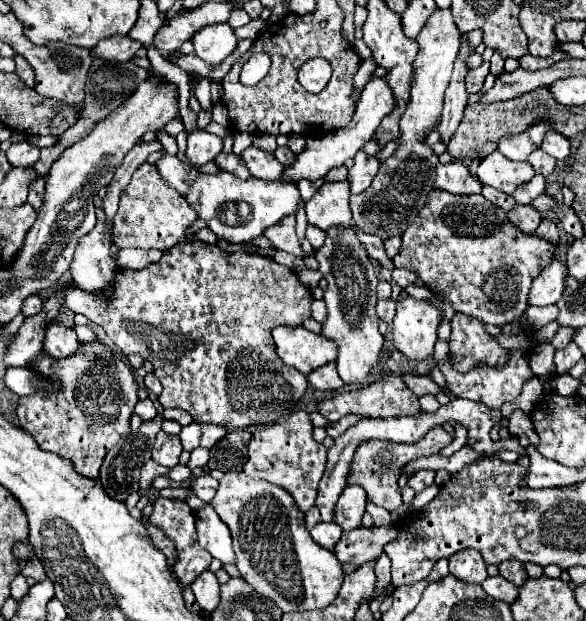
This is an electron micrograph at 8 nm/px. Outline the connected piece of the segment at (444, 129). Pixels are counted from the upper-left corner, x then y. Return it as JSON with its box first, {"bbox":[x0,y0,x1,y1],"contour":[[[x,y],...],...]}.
{"bbox":[437,36,475,146],"contour":[[[463,36],[463,42],[461,42],[461,52],[459,52],[459,58],[455,62],[455,70],[453,70],[453,76],[451,76],[451,82],[445,90],[445,102],[443,102],[443,110],[441,110],[441,122],[437,126],[437,132],[441,136],[441,142],[447,146],[449,140],[453,138],[453,132],[457,130],[461,118],[463,118],[463,110],[467,106],[467,100],[469,100],[469,94],[465,92],[465,76],[469,72],[467,64],[465,64],[465,58],[469,54],[473,54],[475,50],[467,44],[465,36]]]}

